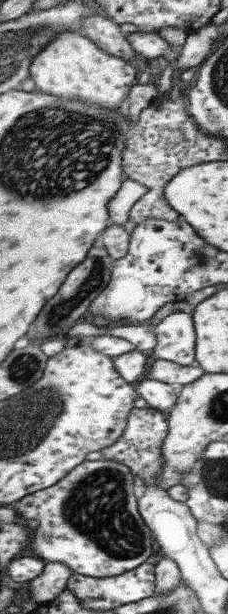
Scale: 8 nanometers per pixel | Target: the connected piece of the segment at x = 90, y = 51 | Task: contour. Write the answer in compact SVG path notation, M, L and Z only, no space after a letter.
M60 31L32 67L36 90L62 99L80 99L104 109L120 109L124 97L137 82L136 69L128 60L108 55L99 44L80 31Z

